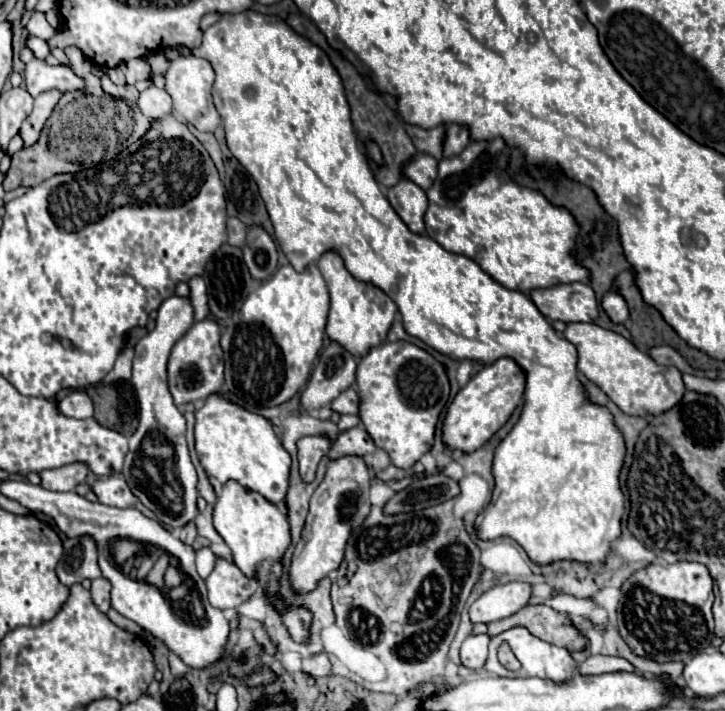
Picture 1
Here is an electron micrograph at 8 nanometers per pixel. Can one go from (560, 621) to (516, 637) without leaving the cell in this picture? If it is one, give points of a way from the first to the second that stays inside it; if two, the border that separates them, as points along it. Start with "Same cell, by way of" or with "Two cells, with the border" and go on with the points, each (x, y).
Two cells, with the border (491, 637), (500, 634), (500, 632), (505, 632), (514, 626), (523, 626), (534, 636), (550, 644), (567, 648), (570, 651)

